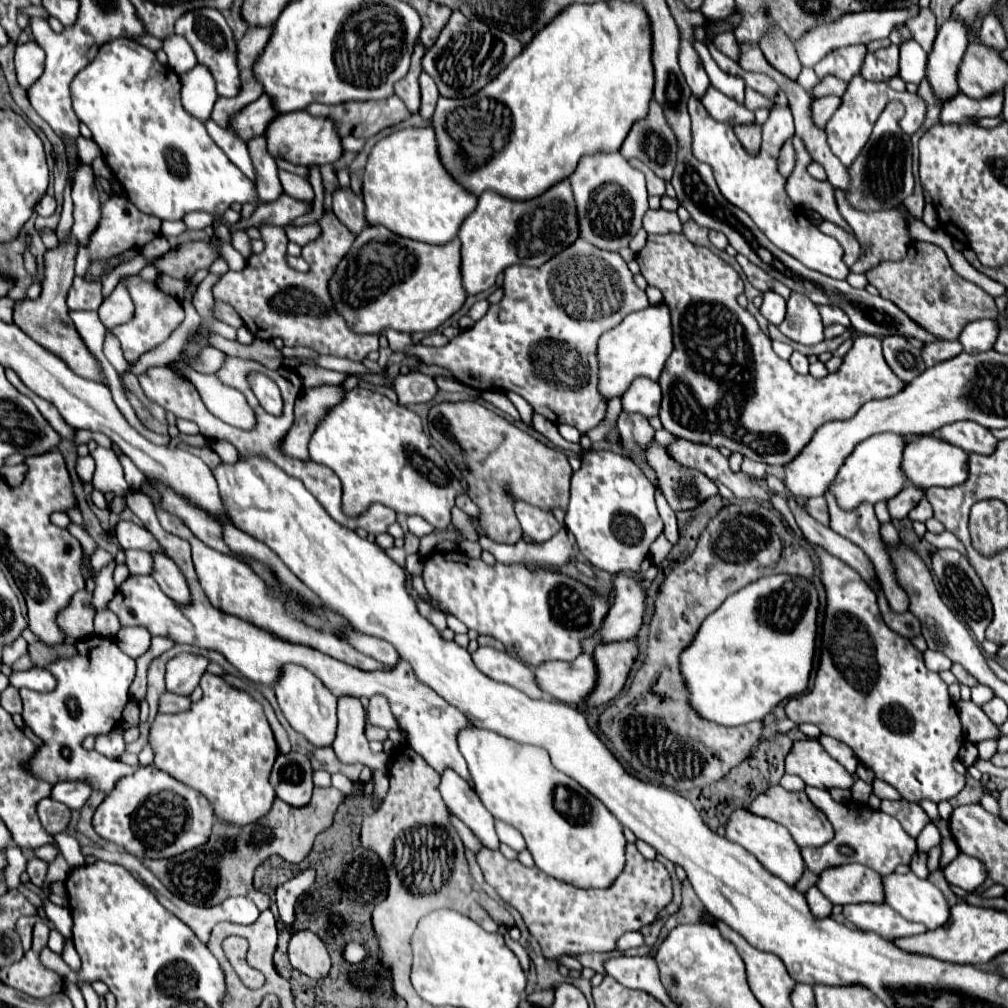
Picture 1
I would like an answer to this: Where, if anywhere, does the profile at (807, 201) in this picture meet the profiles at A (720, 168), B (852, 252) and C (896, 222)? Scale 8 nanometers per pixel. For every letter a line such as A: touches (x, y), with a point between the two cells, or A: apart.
A: touches (792, 200)
B: touches (832, 223)
C: touches (838, 208)

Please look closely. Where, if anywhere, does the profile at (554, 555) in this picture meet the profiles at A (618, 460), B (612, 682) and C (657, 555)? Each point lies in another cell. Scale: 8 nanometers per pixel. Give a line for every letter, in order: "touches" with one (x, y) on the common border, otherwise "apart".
A: touches (572, 537)
B: apart
C: apart

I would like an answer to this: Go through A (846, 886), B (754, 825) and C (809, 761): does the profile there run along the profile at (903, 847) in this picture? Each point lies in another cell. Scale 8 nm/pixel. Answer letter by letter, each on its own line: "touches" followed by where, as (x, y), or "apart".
A: touches (851, 863)
B: touches (802, 858)
C: touches (818, 787)

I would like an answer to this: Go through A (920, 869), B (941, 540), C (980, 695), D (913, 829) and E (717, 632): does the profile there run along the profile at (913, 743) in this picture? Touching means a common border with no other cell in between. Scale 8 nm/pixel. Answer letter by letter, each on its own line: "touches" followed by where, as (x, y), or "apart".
A: apart
B: apart
C: apart
D: touches (908, 800)
E: touches (797, 695)

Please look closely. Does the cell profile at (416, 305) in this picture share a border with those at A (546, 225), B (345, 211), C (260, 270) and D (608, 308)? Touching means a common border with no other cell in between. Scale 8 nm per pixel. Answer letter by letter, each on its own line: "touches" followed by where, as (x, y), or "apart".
A: touches (460, 266)
B: touches (362, 229)
C: touches (332, 298)
D: touches (395, 329)

